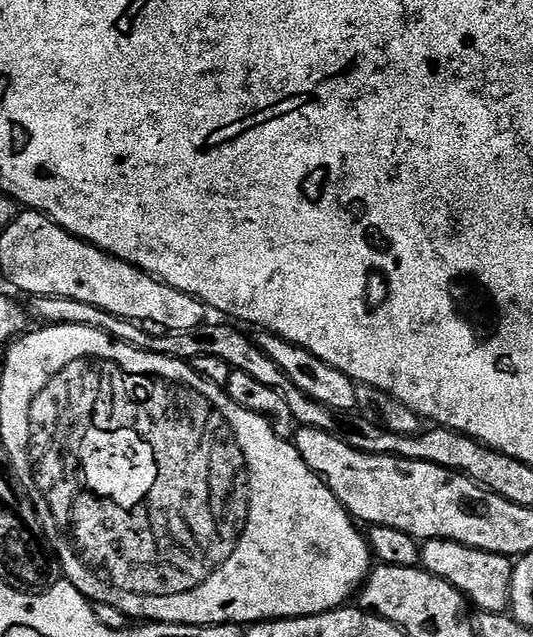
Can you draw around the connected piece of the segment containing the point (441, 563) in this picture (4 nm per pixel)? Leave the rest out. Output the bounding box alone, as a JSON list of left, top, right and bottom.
[420,537,515,613]

